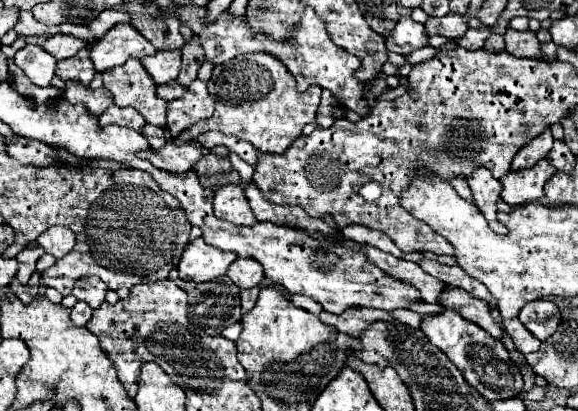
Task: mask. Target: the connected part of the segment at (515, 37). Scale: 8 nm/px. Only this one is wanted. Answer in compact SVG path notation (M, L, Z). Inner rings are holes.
M508 28L506 34L504 34L504 40L506 40L506 52L514 54L520 58L540 58L547 62L540 51L540 42L536 40L536 34L534 32L518 32L518 30L512 30Z

